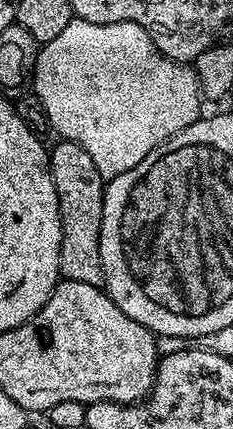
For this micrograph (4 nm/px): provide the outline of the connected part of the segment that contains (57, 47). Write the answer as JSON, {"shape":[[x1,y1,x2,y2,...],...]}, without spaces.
{"shape":[[74,19,67,23,67,27,63,27,60,35,55,35,55,39,44,42,37,50,37,62,33,68,33,79,31,82,31,93,42,103,43,111,46,112,46,119,49,121,49,128,62,141,70,141,71,143,79,143,79,147,83,147,83,151,87,151,87,155,91,155,95,167,99,171,99,175,106,179,123,175,123,171,131,171,131,167,139,167,139,163,143,163,143,159,147,159,147,155,151,155,151,151,155,151,155,147,159,147,167,139,171,139,179,131,183,131,191,123,195,123,203,113,203,94,201,92,201,84,197,82,196,68,186,67,182,62,173,61,169,57,162,55,160,51,153,45,153,41,147,35,147,31,143,31,143,27,139,27,135,23,107,23,100,25,99,23,87,23,80,19]]}

